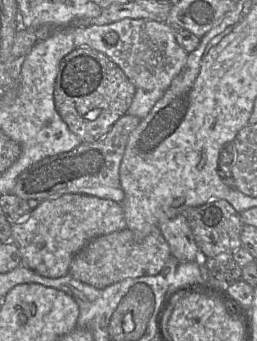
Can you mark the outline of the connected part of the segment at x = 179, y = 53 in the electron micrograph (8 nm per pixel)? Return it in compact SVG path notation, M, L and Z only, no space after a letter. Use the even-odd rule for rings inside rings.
M123 19L108 25L74 27L72 33L76 48L91 48L106 55L136 89L166 91L187 62L188 54L176 41L174 28L165 22Z

